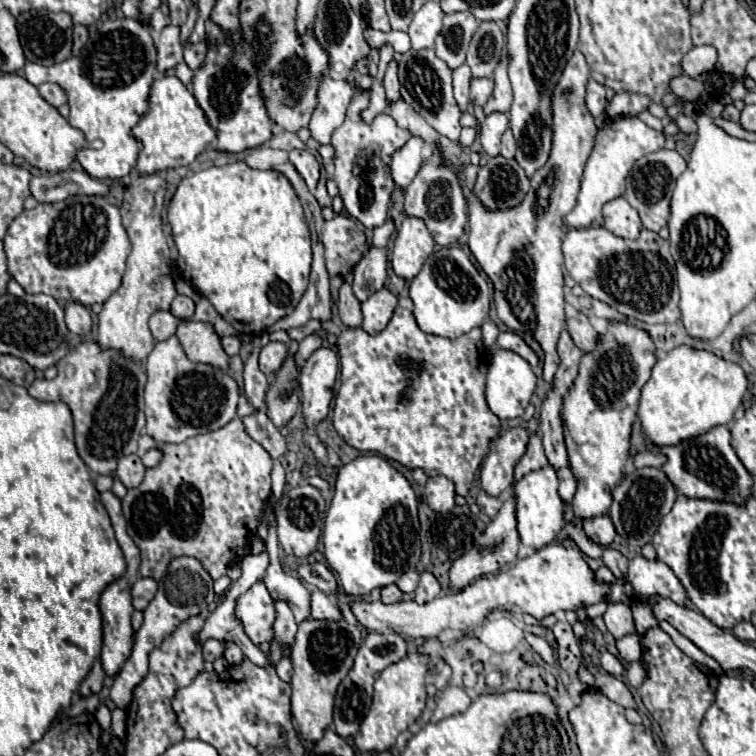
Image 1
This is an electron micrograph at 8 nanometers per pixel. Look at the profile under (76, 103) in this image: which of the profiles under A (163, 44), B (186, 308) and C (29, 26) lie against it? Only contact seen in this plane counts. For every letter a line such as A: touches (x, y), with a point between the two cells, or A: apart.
A: touches (156, 54)
B: apart
C: touches (48, 65)

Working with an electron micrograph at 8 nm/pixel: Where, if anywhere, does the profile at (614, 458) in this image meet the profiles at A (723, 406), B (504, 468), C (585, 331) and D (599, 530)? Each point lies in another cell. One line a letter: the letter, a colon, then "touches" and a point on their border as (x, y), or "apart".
A: touches (643, 386)
B: apart
C: touches (596, 345)
D: touches (593, 516)

